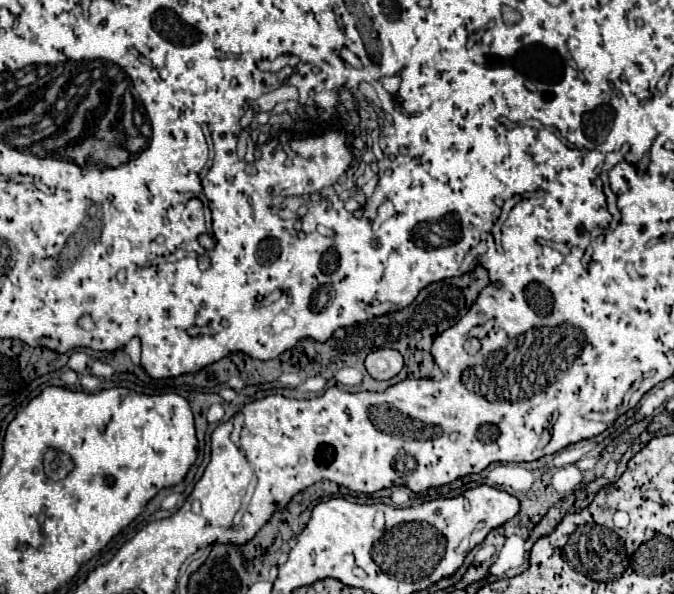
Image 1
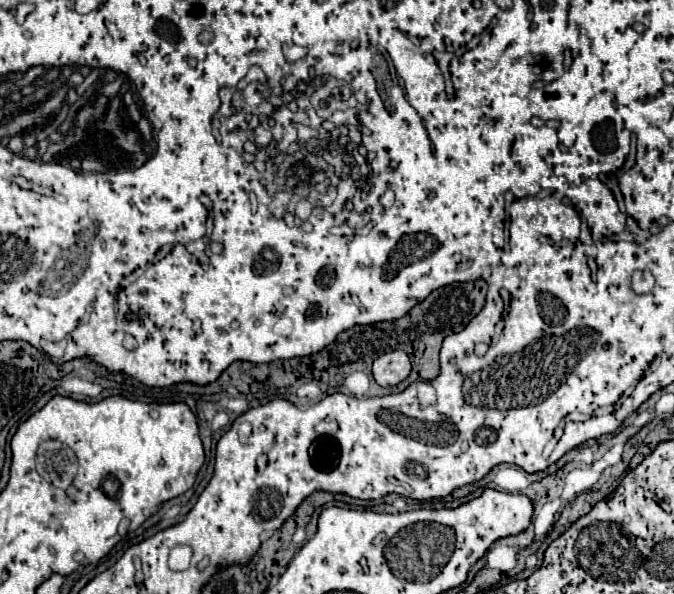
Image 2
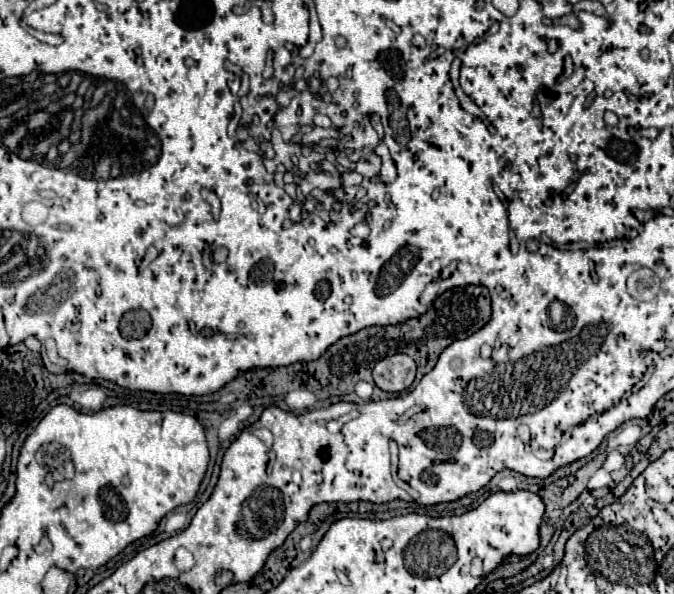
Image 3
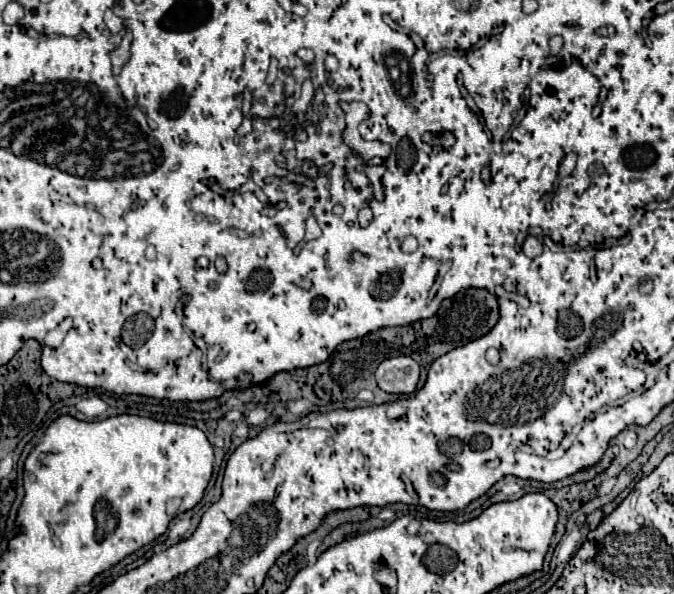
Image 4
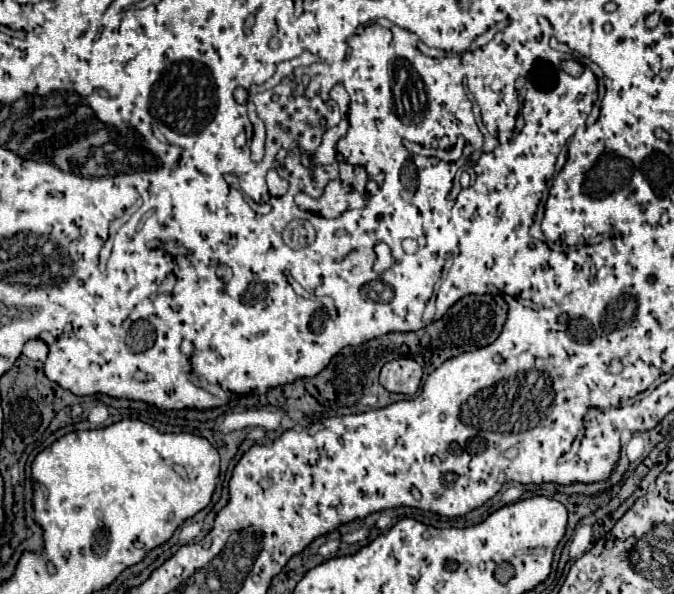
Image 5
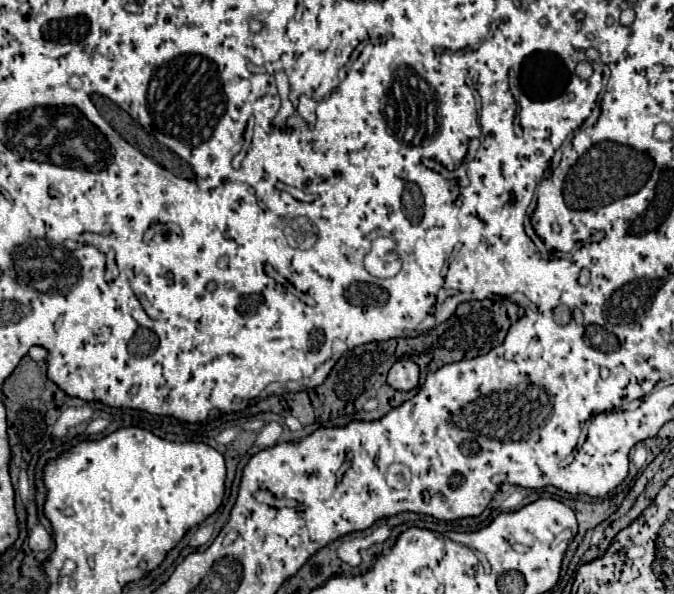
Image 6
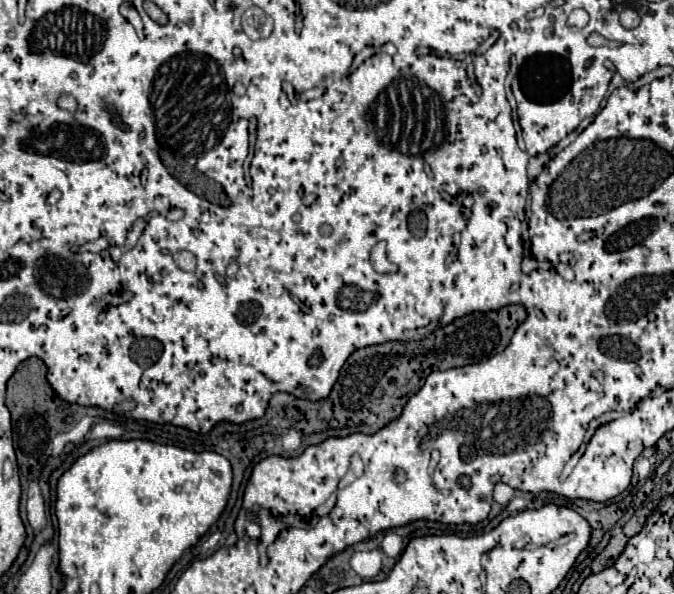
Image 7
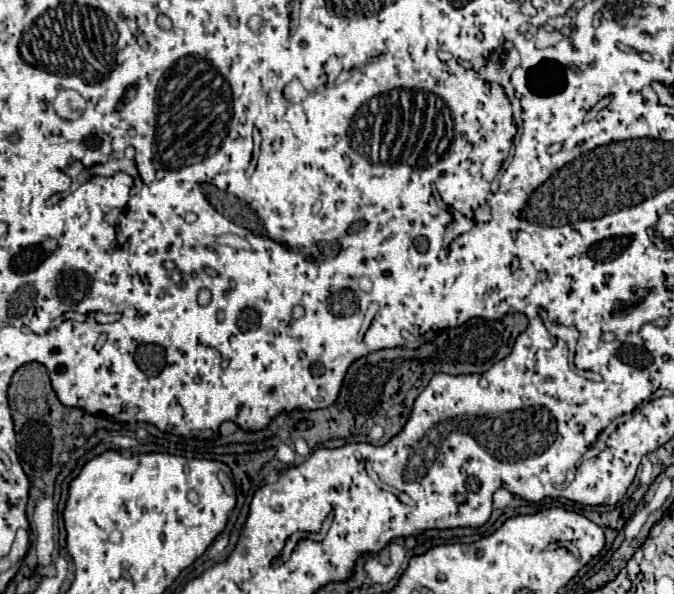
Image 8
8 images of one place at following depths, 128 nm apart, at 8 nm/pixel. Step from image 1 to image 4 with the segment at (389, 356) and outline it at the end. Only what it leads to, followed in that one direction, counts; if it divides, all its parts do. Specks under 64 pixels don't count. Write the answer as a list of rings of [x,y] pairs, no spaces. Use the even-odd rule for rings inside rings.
[[[396,356],[384,360],[376,370],[376,382],[390,394],[412,394],[420,378],[420,366],[410,356]]]

